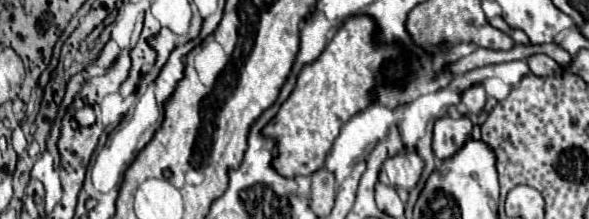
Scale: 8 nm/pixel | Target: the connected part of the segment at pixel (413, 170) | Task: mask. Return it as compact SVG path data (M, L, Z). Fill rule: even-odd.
M416 151L410 155L398 153L384 161L384 169L386 169L386 173L381 173L379 176L381 183L410 191L422 175L424 161Z

